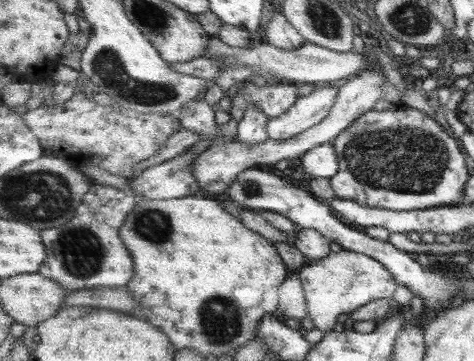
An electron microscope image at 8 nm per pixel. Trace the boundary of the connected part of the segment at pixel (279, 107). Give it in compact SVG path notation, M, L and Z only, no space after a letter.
M246 81L233 97L231 105L243 112L246 112L251 105L255 105L274 119L288 113L298 98L295 83L259 86Z

